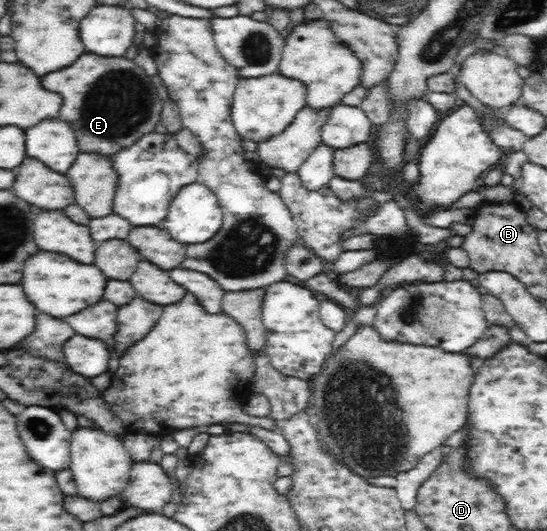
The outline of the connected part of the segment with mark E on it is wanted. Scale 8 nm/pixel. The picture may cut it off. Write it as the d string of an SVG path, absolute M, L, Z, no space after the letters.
M84 53L70 67L58 73L50 72L42 76L41 83L48 91L56 91L62 95L64 103L60 109L60 119L70 123L70 127L76 131L80 151L86 153L104 153L110 157L120 149L134 145L142 135L154 132L154 127L161 121L163 101L158 98L152 81L148 79L142 67L138 67L125 56L100 57L93 53Z

